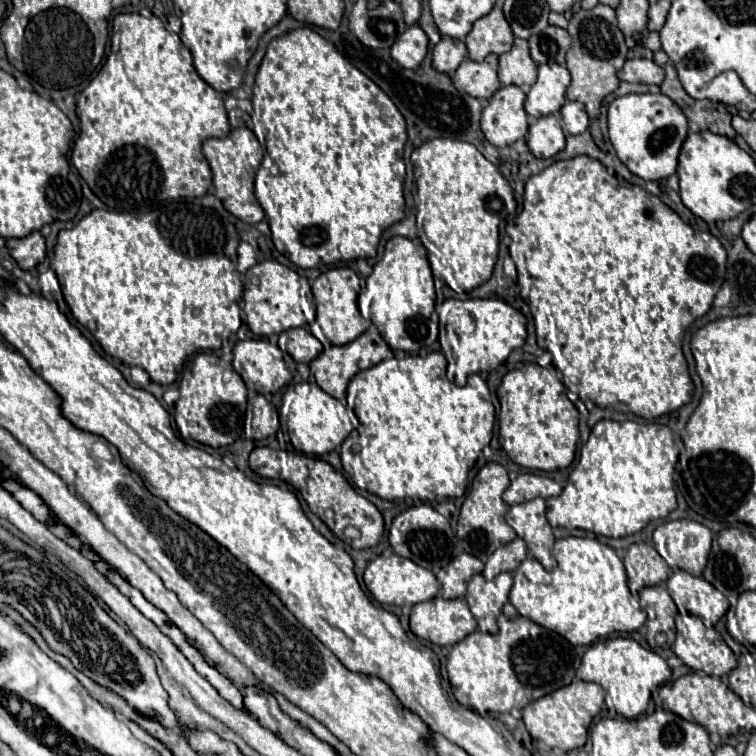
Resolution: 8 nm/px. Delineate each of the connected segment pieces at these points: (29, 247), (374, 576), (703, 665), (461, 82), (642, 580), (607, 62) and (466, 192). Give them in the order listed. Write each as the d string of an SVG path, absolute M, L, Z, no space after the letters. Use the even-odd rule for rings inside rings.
M31 232L25 238L11 238L7 240L7 248L21 270L31 270L45 260L45 238L41 232Z
M391 554L389 558L377 556L373 562L369 562L365 574L363 574L365 586L371 592L371 596L379 604L393 604L393 606L413 606L425 600L431 600L439 594L439 582L431 570L425 570L423 566L401 558L397 554Z
M681 602L676 606L677 618L675 618L675 626L677 626L677 640L673 644L673 652L693 670L701 670L701 672L705 672L709 676L725 676L725 674L729 674L737 666L737 658L731 652L731 648L723 642L723 638L713 628L707 628L697 616L687 612L687 608Z
M489 54L483 62L463 60L453 76L453 84L459 92L465 92L473 98L491 98L501 82L497 78L497 56Z
M633 544L623 562L625 562L625 570L627 570L629 590L633 596L637 596L641 588L663 584L669 578L669 566L655 552L653 546Z
M599 4L591 10L579 10L569 20L567 32L573 38L573 44L567 52L567 70L571 72L567 98L583 102L589 118L597 118L603 98L617 90L619 86L617 72L619 68L623 68L627 60L627 46L621 30L617 28L615 10L605 4Z
M427 140L423 146L413 150L411 161L417 187L414 196L417 232L427 250L433 278L442 280L460 300L465 300L473 288L491 278L499 250L499 210L505 208L505 202L515 202L513 190L487 158L473 144L463 140Z

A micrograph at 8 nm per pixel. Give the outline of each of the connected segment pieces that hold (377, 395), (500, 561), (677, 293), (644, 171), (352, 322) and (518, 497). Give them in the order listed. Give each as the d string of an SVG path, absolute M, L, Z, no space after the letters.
M431 352L427 356L383 360L351 380L346 395L347 415L356 416L353 424L358 426L341 444L341 462L345 474L359 490L371 492L383 500L413 498L418 502L457 498L465 494L469 470L481 450L491 442L495 408L486 380L479 374L471 374L467 384L459 388L447 380L446 366L447 361L441 352Z
M515 538L513 542L501 546L489 556L484 566L483 576L487 580L493 580L501 572L513 572L525 558L527 558L527 546L521 538Z
M577 156L571 160L561 160L547 166L543 172L531 176L525 184L525 202L523 212L517 216L515 224L506 226L506 233L513 240L509 246L509 254L517 266L517 285L521 288L523 300L529 304L531 314L535 318L537 328L537 344L551 352L553 366L559 370L563 384L575 392L583 402L591 400L601 408L615 408L619 412L631 412L645 420L659 418L669 414L693 398L693 382L687 370L687 362L681 350L681 338L689 324L709 312L713 298L721 284L725 282L725 248L711 232L695 232L689 224L685 224L667 204L663 204L657 196L647 194L643 188L623 184L615 176L611 176L605 166L589 156Z
M627 94L609 104L609 140L619 160L639 178L665 180L677 170L679 150L689 134L683 110L663 94Z
M333 268L315 280L313 296L317 307L316 319L310 325L310 332L322 343L324 349L349 344L369 328L367 320L357 308L357 294L359 276L351 268Z
M519 474L509 488L503 492L503 500L513 506L521 504L523 500L533 500L533 498L549 498L549 496L559 496L563 488L541 474Z

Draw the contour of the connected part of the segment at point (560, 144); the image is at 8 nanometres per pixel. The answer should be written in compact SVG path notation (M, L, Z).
M541 116L529 126L527 146L537 158L551 158L565 148L565 134L555 116Z

